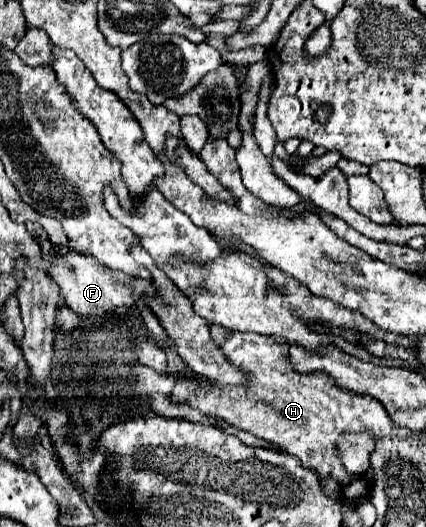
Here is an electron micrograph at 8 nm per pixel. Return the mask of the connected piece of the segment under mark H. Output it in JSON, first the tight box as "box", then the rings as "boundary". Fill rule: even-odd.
{"box":[175,331,409,499],"boundary":[[[235,331],[223,345],[221,345],[223,353],[227,353],[227,359],[233,363],[233,365],[239,365],[239,367],[245,367],[249,369],[249,383],[243,385],[243,387],[227,387],[227,395],[223,391],[219,391],[217,383],[215,381],[207,381],[207,385],[199,383],[195,385],[195,381],[179,381],[179,385],[175,385],[175,401],[189,401],[189,405],[193,409],[199,409],[201,413],[207,413],[211,417],[217,417],[219,421],[223,423],[229,423],[237,429],[243,429],[243,431],[249,431],[269,443],[273,443],[275,447],[295,455],[303,467],[315,471],[321,479],[321,485],[327,493],[331,493],[333,497],[339,497],[341,499],[363,499],[367,493],[369,493],[369,481],[367,477],[363,475],[349,475],[343,465],[341,465],[341,459],[335,451],[335,441],[341,433],[349,433],[349,431],[371,431],[375,435],[375,439],[381,439],[381,437],[405,437],[409,431],[407,429],[401,429],[401,427],[395,427],[387,415],[387,411],[383,409],[383,405],[379,401],[375,401],[373,397],[367,397],[367,395],[357,395],[357,393],[351,393],[347,389],[341,389],[335,379],[327,377],[325,373],[299,373],[293,363],[291,363],[291,357],[289,357],[289,347],[287,343],[281,343],[273,337],[267,337],[267,335],[257,335],[257,333],[239,333]]]}

